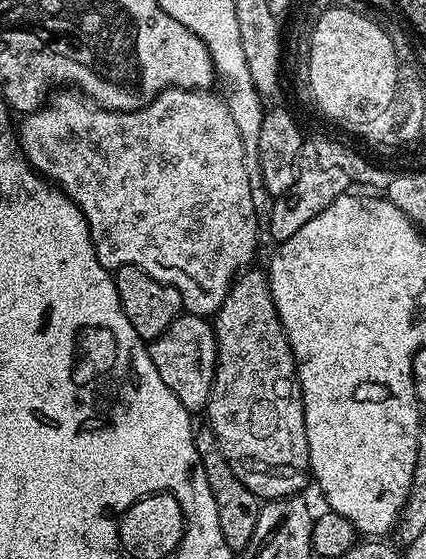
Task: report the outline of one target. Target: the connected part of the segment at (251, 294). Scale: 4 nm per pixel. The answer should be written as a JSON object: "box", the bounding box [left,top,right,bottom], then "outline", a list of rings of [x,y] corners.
{"box":[205,268,312,500],"outline":[[[248,268],[231,283],[221,308],[213,316],[217,340],[217,364],[211,399],[205,411],[209,429],[217,436],[229,468],[237,472],[237,480],[260,500],[290,498],[298,495],[312,481],[309,444],[305,432],[303,389],[295,374],[295,357],[283,331],[277,308],[271,299],[271,283],[261,269]]]}

